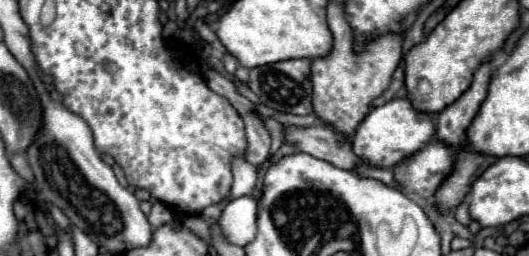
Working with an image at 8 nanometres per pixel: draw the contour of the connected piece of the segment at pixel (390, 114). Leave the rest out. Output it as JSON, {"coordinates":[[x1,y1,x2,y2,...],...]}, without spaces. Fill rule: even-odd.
{"coordinates":[[395,98,383,106,373,108,363,118,359,128,355,130,353,150,365,164,379,166,379,168,393,168,401,160,425,148,433,140,433,136,435,136,433,116,415,110,407,98]]}

